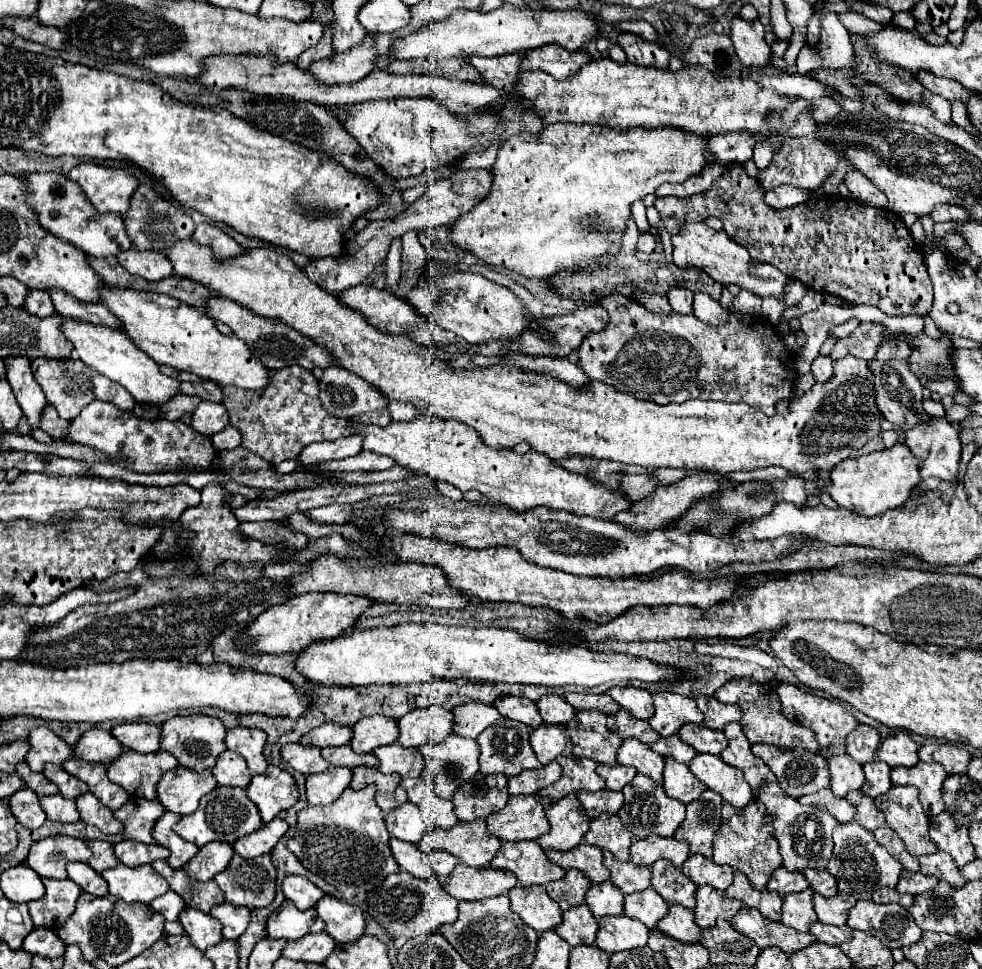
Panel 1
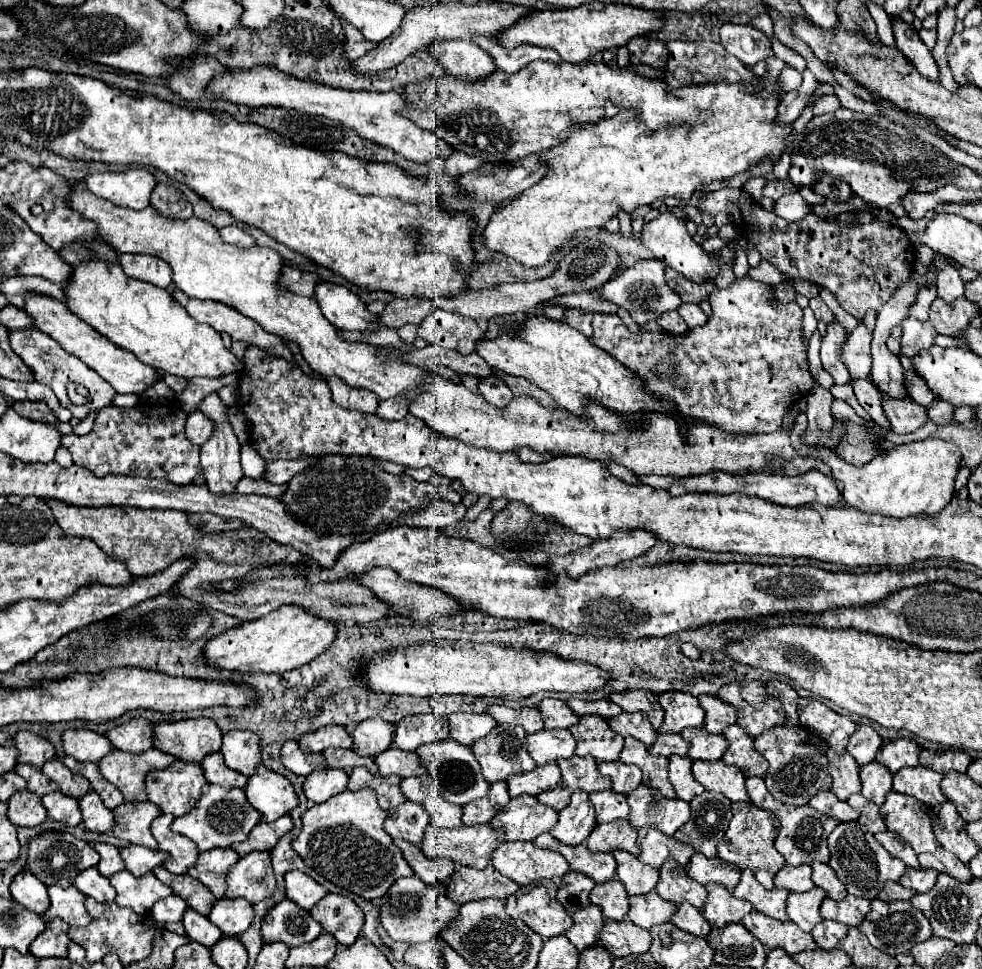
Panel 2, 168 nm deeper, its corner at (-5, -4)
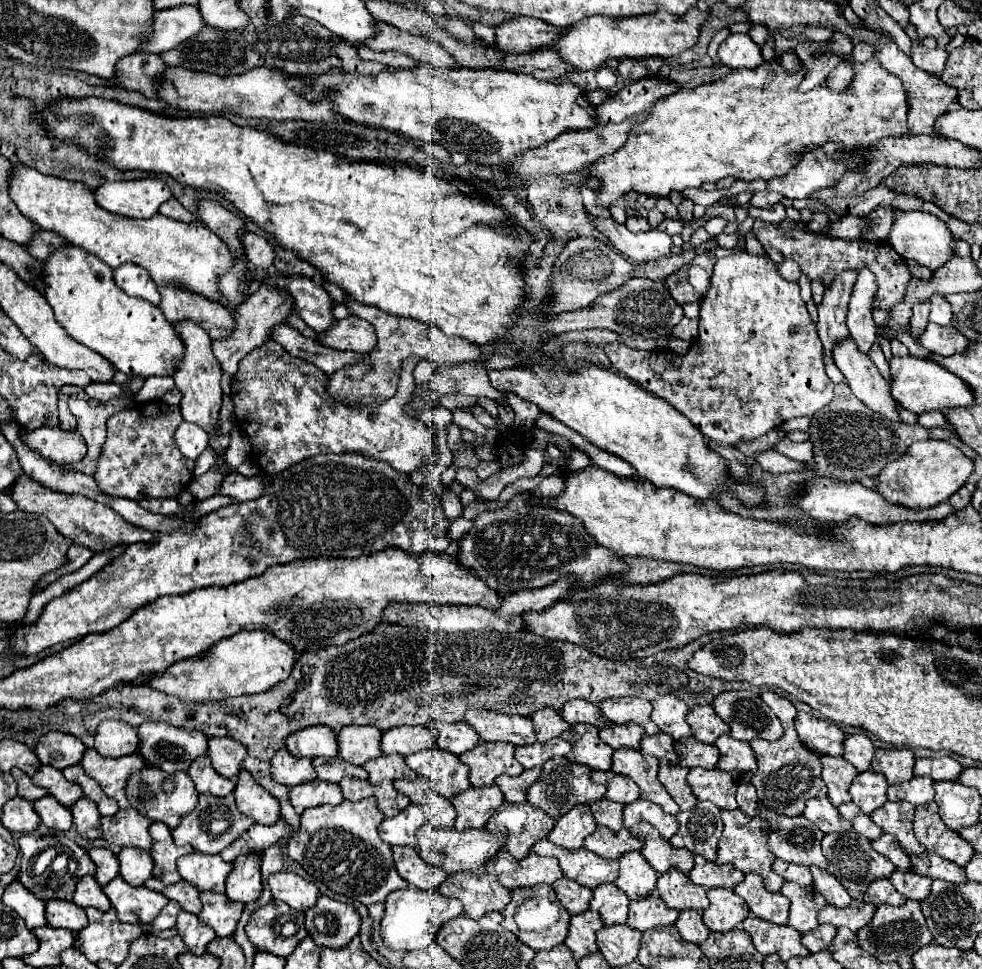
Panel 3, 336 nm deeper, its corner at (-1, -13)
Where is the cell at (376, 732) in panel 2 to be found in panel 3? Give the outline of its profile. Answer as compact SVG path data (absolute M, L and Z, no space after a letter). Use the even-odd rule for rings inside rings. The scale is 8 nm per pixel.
M374 725L342 727L340 733L336 735L340 757L348 763L364 765L366 761L382 755L380 737L382 737L382 731Z

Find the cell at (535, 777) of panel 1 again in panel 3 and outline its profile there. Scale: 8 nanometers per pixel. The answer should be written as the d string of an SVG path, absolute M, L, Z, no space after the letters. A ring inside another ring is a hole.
M534 767L534 769L524 769L518 777L500 775L496 779L496 785L500 787L500 791L504 793L508 803L524 803L526 801L526 789L538 777L540 777L540 767Z

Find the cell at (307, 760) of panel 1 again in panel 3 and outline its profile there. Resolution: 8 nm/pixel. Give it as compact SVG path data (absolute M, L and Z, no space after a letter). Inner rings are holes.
M286 749L276 751L270 765L272 765L274 781L278 781L286 787L294 787L294 785L316 779L316 771L312 767L312 761L308 757L294 757Z

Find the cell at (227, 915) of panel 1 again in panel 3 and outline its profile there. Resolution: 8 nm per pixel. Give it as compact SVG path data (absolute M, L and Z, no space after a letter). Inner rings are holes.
M202 891L200 901L202 901L202 911L198 913L200 921L210 925L218 937L230 937L236 929L244 905L226 899L224 893L214 891Z

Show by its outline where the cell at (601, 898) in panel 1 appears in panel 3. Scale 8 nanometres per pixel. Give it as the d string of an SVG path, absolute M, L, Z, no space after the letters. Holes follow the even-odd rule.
M606 883L594 889L594 895L590 899L590 909L602 915L604 925L616 925L616 923L626 923L628 903L630 901L624 891L620 891L614 883Z

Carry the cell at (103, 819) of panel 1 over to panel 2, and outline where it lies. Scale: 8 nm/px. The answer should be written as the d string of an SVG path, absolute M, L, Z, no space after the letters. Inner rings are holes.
M90 790L84 798L80 798L80 810L82 810L82 816L84 816L82 824L88 830L102 834L102 832L110 832L114 828L112 810L108 810L102 804L100 796L94 790Z

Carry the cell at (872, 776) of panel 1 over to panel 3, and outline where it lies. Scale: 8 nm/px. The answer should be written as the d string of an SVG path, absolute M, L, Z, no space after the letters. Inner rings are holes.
M864 771L864 773L858 773L856 779L852 781L850 795L852 795L852 801L866 815L870 815L874 809L886 803L886 789L888 789L888 783L882 773Z

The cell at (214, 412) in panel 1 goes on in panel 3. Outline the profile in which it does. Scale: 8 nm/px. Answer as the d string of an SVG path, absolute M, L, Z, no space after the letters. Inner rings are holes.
M182 423L176 433L176 447L180 449L180 453L188 459L196 459L206 447L208 447L208 435L206 431L202 431L202 427L194 425L194 423Z

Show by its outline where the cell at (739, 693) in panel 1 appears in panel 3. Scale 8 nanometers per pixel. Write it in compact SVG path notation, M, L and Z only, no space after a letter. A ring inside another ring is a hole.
M748 691L720 693L712 707L730 725L730 735L738 741L752 741L754 737L778 741L782 737L778 717L760 697L752 697Z

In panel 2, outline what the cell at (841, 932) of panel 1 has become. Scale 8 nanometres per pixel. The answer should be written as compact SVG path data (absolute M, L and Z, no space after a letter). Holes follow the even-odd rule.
M822 920L812 930L812 936L822 950L834 950L838 946L838 942L842 940L842 936L846 936L846 934L848 934L848 928L840 926L838 922L832 922L832 920Z

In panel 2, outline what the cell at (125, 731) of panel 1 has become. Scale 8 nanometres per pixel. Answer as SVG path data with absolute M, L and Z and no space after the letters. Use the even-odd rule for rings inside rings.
M134 718L134 720L128 720L126 724L120 724L118 728L112 728L106 736L118 750L138 754L154 748L152 728L154 728L152 722L148 722L146 718Z

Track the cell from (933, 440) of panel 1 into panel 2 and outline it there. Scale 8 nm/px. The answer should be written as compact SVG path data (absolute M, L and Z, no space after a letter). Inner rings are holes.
M884 396L882 406L894 432L916 432L926 424L928 410L912 400L892 400Z

